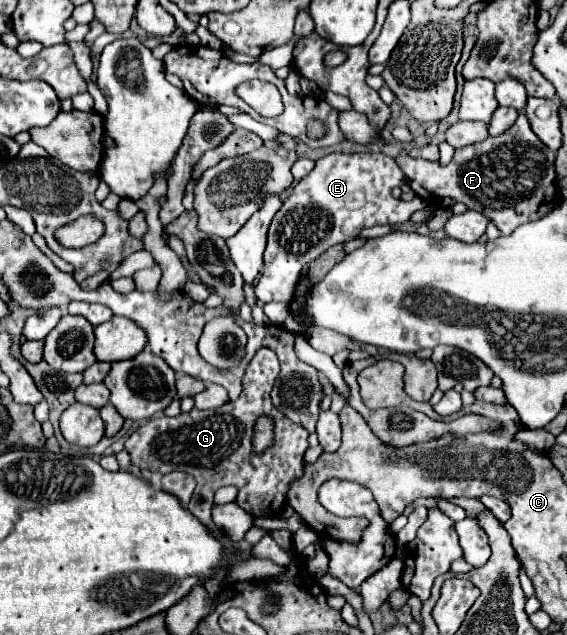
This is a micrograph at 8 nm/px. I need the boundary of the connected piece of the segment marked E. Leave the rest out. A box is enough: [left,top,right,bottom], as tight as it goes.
[255,153,425,303]

